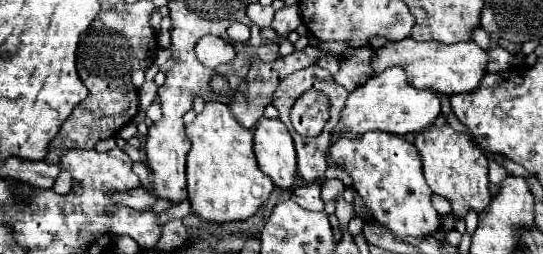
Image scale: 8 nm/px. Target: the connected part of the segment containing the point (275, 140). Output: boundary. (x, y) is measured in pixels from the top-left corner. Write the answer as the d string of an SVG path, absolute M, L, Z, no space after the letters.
M262 117L254 127L254 153L260 169L280 189L294 189L298 181L298 159L290 131L280 119Z

